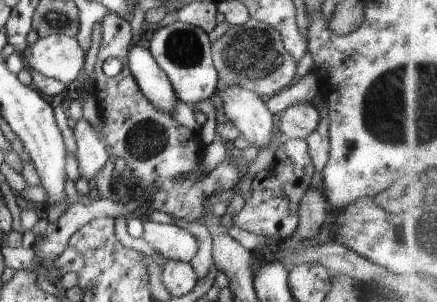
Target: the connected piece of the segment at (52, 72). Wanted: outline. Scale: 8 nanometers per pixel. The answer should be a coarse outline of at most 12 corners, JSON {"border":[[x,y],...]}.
{"border":[[38,38],[20,56],[25,67],[68,85],[83,69],[75,38]]}

